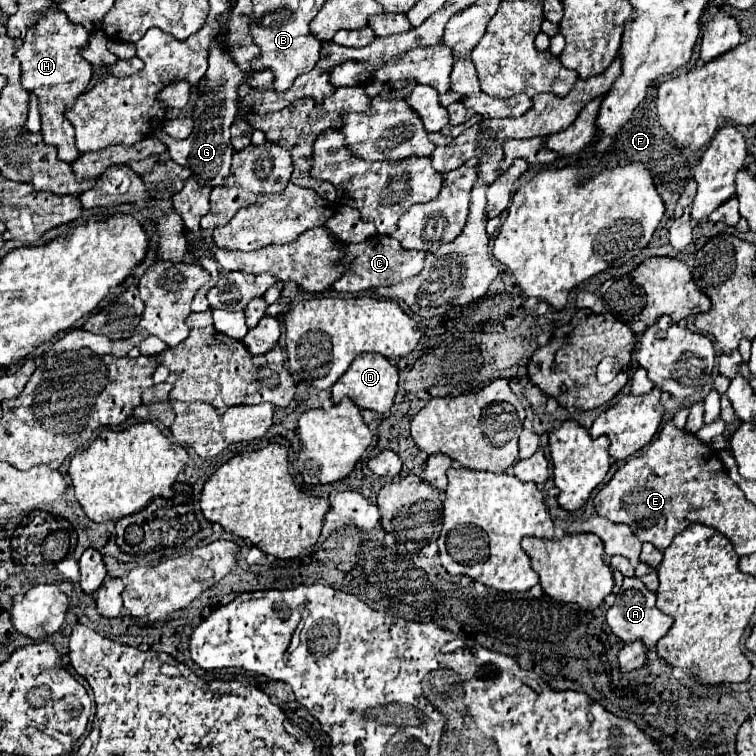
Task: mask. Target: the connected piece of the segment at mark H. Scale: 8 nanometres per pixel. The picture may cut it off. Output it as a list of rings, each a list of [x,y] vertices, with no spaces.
[[[56,6],[50,8],[50,14],[38,20],[34,28],[28,30],[24,44],[18,48],[16,56],[22,64],[22,86],[28,92],[38,96],[38,110],[42,116],[42,138],[48,146],[58,150],[58,160],[72,164],[78,160],[80,152],[74,144],[74,128],[64,116],[66,110],[88,90],[92,80],[92,66],[80,56],[80,50],[86,48],[90,34],[78,26],[70,24],[64,12],[58,12]]]

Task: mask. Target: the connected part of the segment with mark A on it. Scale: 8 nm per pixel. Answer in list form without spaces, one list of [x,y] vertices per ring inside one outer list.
[[[624,578],[624,584],[622,584],[620,592],[616,594],[616,604],[606,612],[606,622],[608,622],[610,630],[614,632],[614,636],[618,636],[622,642],[640,640],[640,642],[644,642],[646,648],[654,648],[656,642],[672,626],[670,616],[662,614],[656,608],[656,594],[652,594],[642,584],[642,580],[638,580],[638,578]]]

